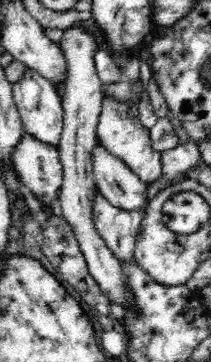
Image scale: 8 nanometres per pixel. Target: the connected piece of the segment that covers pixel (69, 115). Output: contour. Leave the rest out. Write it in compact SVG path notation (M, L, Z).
M77 25L65 30L59 45L67 59L67 80L65 81L64 95L61 96L63 109L63 125L61 138L57 147L61 166L63 167L63 184L60 189L61 214L70 225L80 252L84 255L88 273L100 291L112 304L124 307L128 301L127 280L124 279L121 262L114 257L112 250L106 246L94 226L94 198L96 187L93 178L92 150L98 145L96 135L97 123L101 111L102 94L101 79L94 68L94 53L98 51L96 39Z

